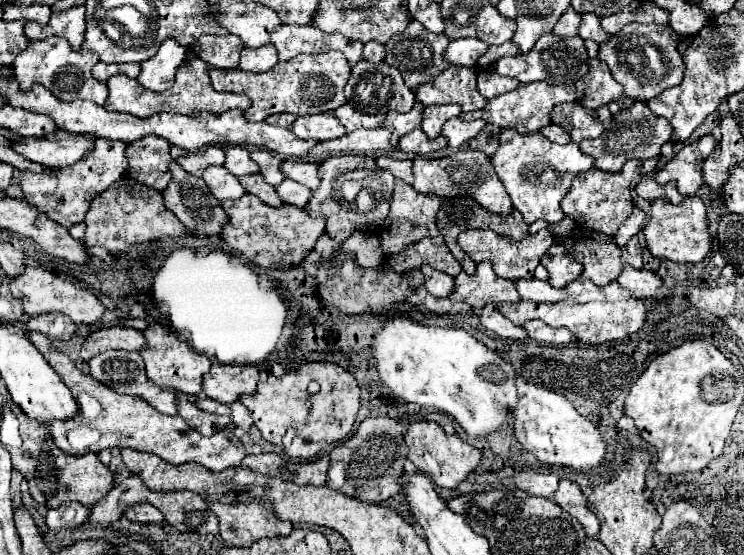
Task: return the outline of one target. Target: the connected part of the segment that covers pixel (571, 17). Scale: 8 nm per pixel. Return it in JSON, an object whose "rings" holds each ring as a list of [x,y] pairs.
{"rings":[[[572,7],[560,17],[560,21],[554,25],[552,33],[558,37],[576,37],[580,27],[580,13],[576,13]]]}

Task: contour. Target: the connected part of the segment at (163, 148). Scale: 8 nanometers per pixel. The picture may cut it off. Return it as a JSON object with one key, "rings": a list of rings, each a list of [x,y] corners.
{"rings":[[[148,135],[140,141],[132,141],[126,145],[128,157],[128,175],[142,185],[154,187],[164,191],[170,183],[168,165],[172,163],[170,157],[170,143],[162,137]]]}

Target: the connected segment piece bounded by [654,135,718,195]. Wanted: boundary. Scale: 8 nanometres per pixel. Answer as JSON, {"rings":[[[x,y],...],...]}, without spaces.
{"rings":[[[704,135],[698,141],[686,145],[684,149],[680,149],[656,175],[654,179],[658,183],[668,183],[668,181],[676,181],[678,191],[682,195],[694,195],[704,183],[702,183],[702,165],[704,159],[712,153],[712,149],[716,149],[718,141],[714,139],[714,135]]]}

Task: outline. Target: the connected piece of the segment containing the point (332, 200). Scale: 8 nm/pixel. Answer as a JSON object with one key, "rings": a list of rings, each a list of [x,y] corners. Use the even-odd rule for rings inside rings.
{"rings":[[[370,155],[330,157],[320,163],[320,187],[312,191],[306,211],[312,217],[326,217],[326,231],[336,243],[342,243],[356,229],[374,231],[384,223],[390,211],[394,181],[392,173],[382,171]]]}

